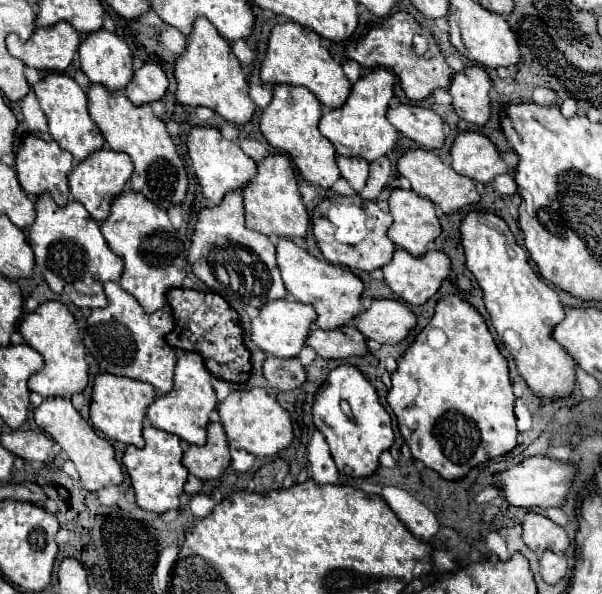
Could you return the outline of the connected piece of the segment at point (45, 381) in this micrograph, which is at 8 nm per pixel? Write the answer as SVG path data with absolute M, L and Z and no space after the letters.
M45 301L35 311L27 313L21 323L19 331L27 345L31 345L35 351L39 351L45 359L45 365L41 371L33 373L29 377L29 389L43 395L43 397L71 397L73 393L81 393L87 383L87 363L85 363L85 347L79 337L75 319L71 311L59 303L59 301Z

